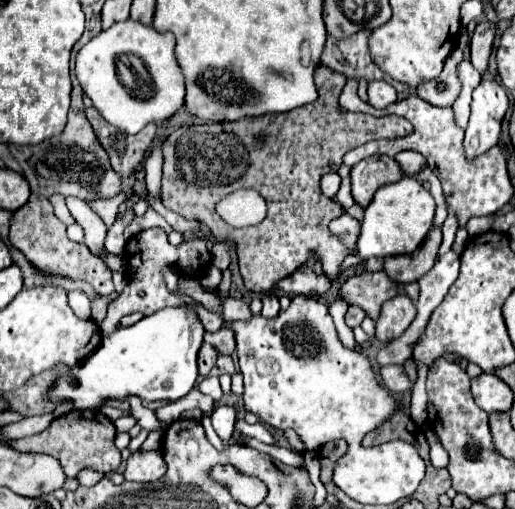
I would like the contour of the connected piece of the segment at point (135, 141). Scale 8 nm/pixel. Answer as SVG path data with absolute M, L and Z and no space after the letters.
M93 106L87 108L85 112L87 112L87 120L91 122L101 146L109 154L113 170L117 174L121 174L123 178L131 176L137 170L137 166L143 162L145 152L149 150L149 146L155 138L157 126L149 124L139 134L131 136L131 134L125 134L125 132L113 128L111 124L107 124Z

